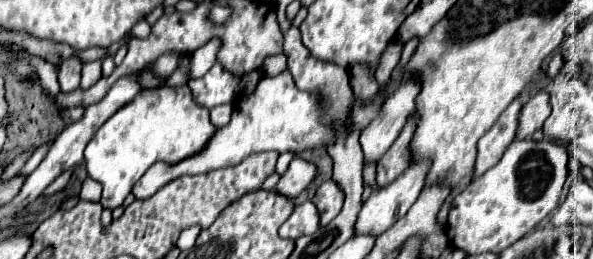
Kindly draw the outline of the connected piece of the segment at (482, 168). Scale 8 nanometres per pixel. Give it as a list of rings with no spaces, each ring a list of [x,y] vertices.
[[[514,100],[504,114],[496,120],[496,124],[480,138],[478,142],[478,158],[474,166],[472,178],[482,176],[488,168],[492,168],[508,148],[508,144],[516,138],[516,118],[520,114],[520,102]]]

